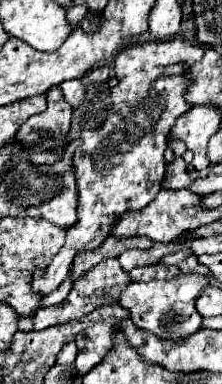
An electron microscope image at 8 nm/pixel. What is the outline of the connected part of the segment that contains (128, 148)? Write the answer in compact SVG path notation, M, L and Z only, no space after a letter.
M173 38L133 44L117 54L115 76L119 78L119 84L111 90L109 112L101 122L101 128L81 130L83 144L73 156L79 190L77 224L67 230L67 242L59 254L53 256L49 268L37 268L37 272L33 272L33 292L51 294L57 290L67 278L77 252L97 248L109 236L115 216L125 210L143 208L161 190L161 180L165 176L163 152L167 148L167 132L175 120L191 108L183 98L187 76L165 78L163 68L177 62L185 62L189 68L201 60L203 52L205 50L193 42Z

